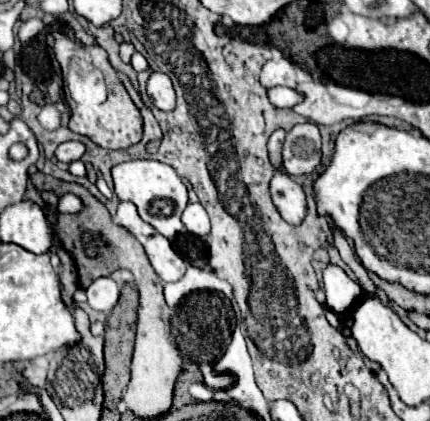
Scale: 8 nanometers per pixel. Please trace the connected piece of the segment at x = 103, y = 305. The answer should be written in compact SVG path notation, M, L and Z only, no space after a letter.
M111 278L93 280L85 292L87 292L89 306L101 312L111 312L111 308L117 304L119 298L119 286Z

